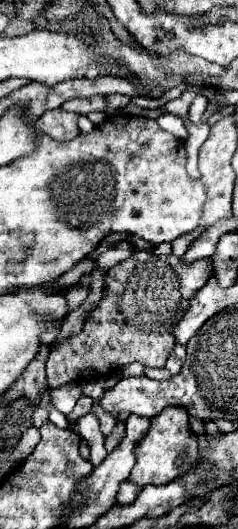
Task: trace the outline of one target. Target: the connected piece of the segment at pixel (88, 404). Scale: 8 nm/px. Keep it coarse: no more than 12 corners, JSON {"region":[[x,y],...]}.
{"region":[[80,397],[74,411],[68,415],[70,423],[90,413],[92,399]]}

